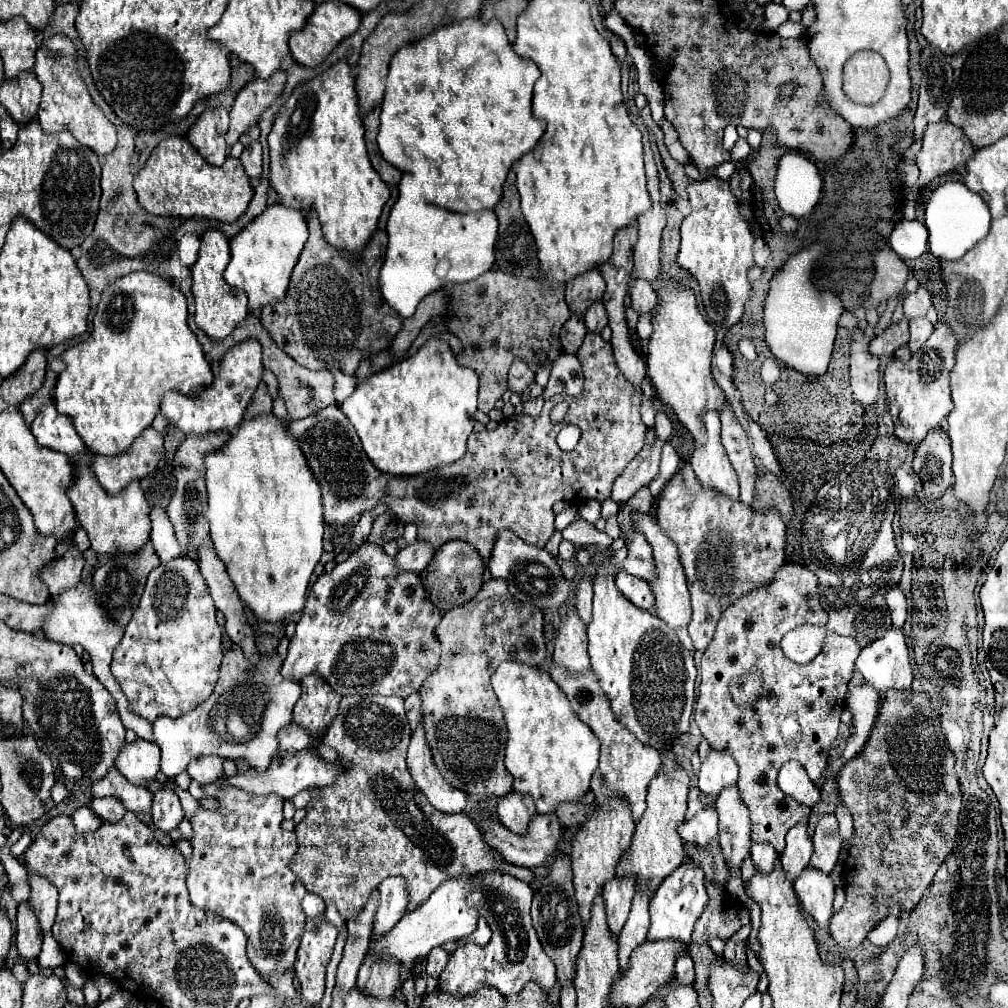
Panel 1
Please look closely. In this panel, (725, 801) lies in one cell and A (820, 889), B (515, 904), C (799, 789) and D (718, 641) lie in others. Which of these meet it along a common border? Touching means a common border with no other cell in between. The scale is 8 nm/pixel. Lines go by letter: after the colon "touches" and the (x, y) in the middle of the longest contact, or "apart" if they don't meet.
A: apart
B: apart
C: apart
D: touches (748, 810)

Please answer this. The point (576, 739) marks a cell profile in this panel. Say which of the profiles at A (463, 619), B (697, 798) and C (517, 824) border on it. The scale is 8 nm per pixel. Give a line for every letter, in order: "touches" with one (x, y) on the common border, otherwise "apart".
A: touches (503, 714)
B: apart
C: touches (530, 796)

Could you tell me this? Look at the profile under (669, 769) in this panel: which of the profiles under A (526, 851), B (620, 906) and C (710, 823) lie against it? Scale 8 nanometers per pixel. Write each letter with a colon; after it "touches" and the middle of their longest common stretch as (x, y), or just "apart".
A: apart
B: touches (628, 874)
C: touches (678, 831)

